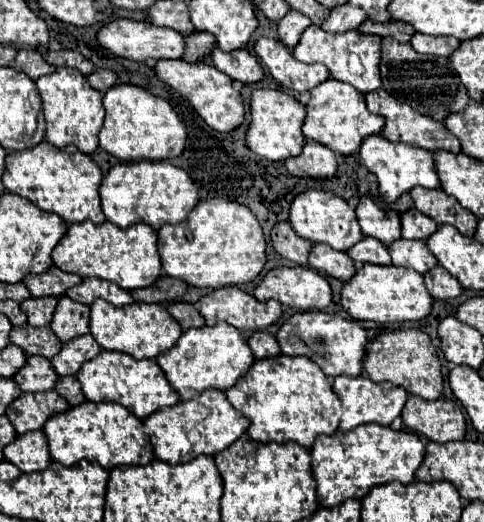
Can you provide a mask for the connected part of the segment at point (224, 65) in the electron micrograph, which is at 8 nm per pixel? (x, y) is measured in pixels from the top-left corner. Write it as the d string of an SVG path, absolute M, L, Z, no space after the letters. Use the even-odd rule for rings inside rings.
M219 48L211 54L213 66L227 74L231 80L239 80L243 84L261 82L265 78L263 66L249 50L235 50L235 52L221 52Z

